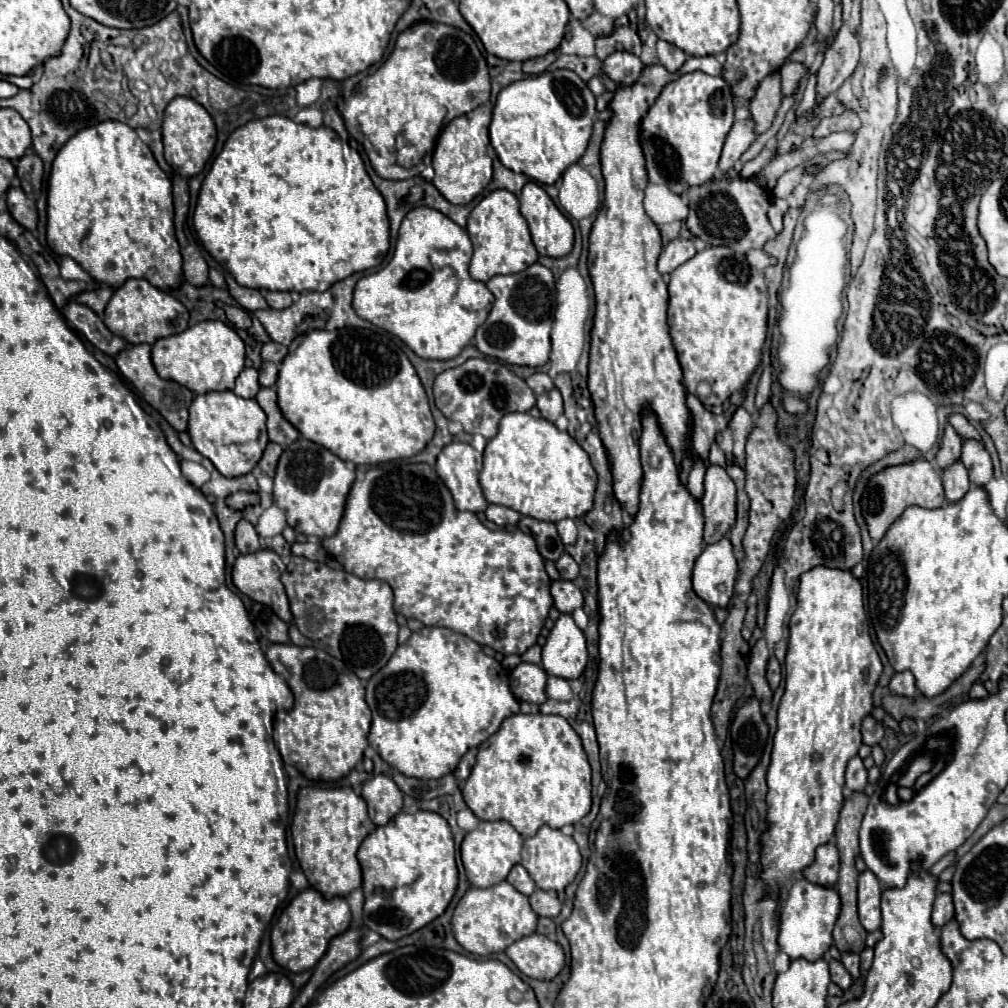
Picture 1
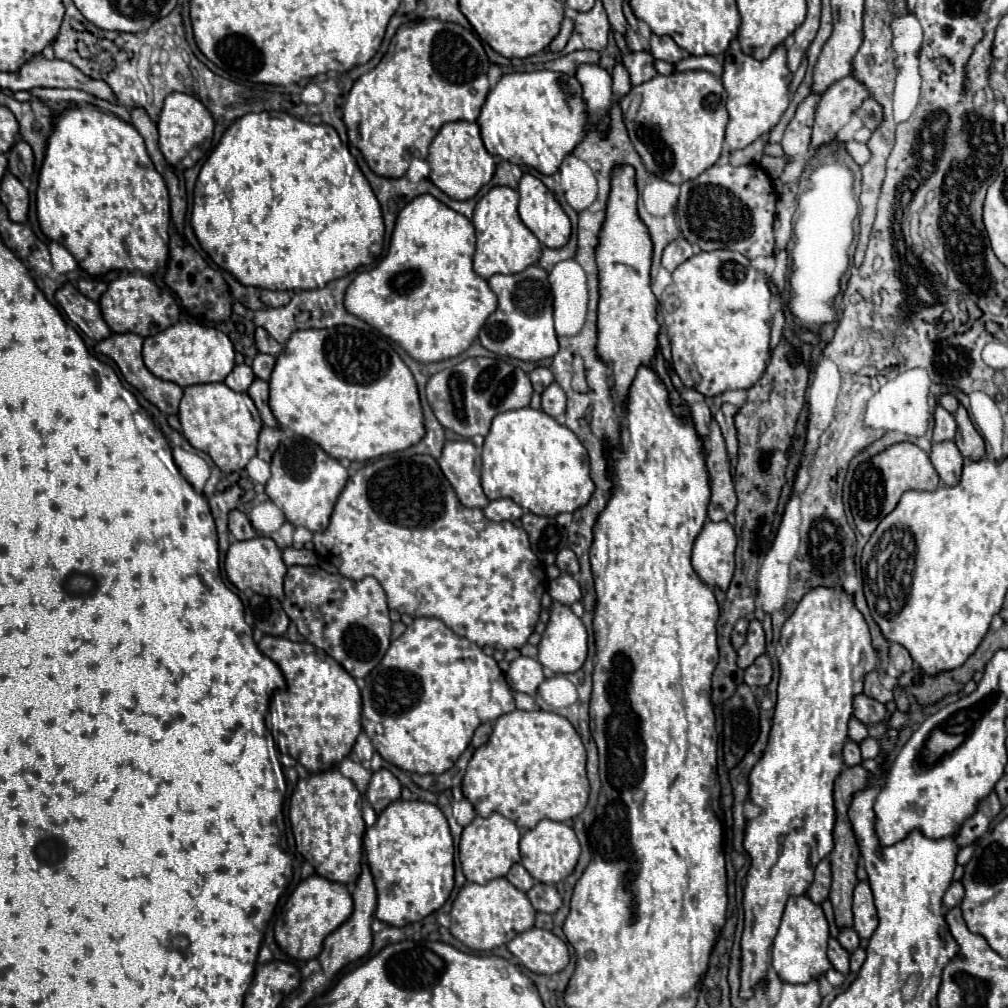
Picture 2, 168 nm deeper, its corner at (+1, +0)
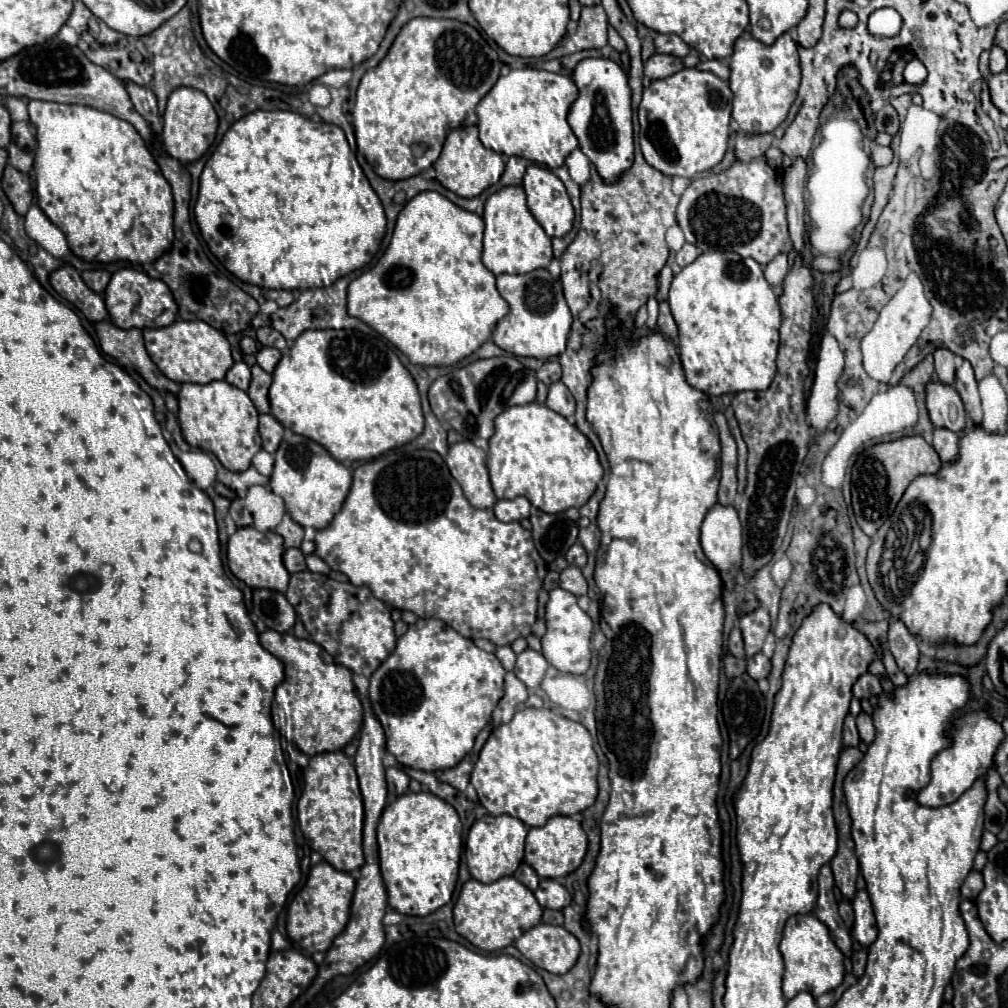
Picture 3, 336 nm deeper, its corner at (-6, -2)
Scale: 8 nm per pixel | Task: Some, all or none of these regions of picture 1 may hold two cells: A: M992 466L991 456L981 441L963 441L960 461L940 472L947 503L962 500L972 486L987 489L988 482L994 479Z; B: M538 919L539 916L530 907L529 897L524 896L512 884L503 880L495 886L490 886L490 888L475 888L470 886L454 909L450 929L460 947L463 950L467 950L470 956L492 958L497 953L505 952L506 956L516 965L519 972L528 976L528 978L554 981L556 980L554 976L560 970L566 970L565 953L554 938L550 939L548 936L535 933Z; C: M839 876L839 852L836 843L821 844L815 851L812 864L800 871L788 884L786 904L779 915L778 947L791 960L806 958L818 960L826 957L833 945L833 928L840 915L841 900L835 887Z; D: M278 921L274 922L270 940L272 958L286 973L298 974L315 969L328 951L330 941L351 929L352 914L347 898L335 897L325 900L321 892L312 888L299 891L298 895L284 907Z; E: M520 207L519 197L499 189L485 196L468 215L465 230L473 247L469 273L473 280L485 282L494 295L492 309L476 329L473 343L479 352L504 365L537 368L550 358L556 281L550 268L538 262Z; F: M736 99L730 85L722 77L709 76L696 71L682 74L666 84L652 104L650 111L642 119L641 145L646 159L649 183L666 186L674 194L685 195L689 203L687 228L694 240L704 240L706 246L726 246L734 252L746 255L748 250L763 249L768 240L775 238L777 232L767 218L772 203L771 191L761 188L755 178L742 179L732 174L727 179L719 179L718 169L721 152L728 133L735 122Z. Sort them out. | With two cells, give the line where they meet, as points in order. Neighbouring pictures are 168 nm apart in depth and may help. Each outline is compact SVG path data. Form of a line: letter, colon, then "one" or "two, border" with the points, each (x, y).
A: two, border (960, 460), (966, 468), (972, 485)
B: two, border (534, 933), (515, 940), (505, 951)
C: two, border (798, 875), (807, 878), (811, 882), (834, 887)
D: one
E: two, border (537, 261), (514, 273), (496, 274), (485, 282)
F: two, border (717, 176), (704, 183), (690, 187), (685, 194)

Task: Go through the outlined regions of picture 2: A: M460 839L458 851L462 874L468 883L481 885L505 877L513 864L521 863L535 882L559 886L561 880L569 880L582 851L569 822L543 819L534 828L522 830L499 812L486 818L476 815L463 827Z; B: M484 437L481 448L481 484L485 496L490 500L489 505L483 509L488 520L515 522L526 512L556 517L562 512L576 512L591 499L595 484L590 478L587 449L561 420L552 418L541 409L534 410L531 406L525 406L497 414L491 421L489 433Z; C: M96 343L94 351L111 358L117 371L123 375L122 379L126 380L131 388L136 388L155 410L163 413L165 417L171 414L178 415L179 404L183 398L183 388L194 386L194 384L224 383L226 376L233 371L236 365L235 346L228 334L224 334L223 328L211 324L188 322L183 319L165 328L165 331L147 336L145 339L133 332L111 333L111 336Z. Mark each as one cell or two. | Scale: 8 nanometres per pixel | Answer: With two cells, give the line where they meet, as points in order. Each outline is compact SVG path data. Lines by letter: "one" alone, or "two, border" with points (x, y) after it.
A: two, border (523, 830), (518, 842), (520, 862)
B: two, border (490, 501), (501, 497), (509, 497), (524, 512)
C: two, border (143, 339), (141, 356), (144, 365), (153, 374), (162, 379), (173, 381), (182, 388)

